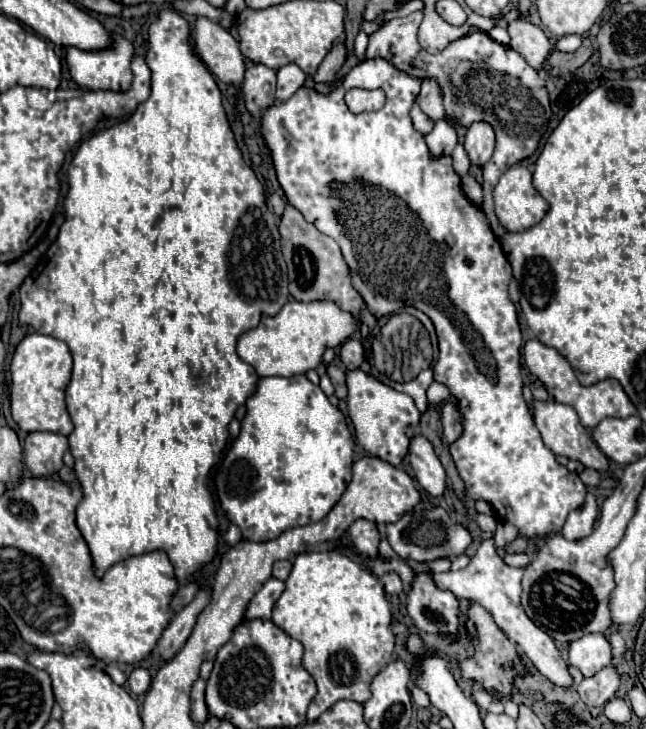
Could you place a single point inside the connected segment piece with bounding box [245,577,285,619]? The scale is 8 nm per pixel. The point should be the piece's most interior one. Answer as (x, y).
(260, 607)

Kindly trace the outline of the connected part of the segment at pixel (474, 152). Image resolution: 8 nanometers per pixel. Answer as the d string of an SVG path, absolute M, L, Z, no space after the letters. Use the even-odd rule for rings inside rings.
M485 121L473 123L467 129L463 145L465 145L473 165L485 165L491 159L493 147L495 147L495 131L493 131L493 127L489 123L485 123Z

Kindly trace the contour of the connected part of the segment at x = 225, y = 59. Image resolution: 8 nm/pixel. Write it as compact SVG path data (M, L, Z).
M197 17L193 25L193 41L201 61L215 77L231 85L239 85L243 81L243 55L239 51L239 43L229 31L207 17Z

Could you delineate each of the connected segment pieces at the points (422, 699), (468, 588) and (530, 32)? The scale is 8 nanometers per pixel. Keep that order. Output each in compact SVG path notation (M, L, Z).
M413 685L410 691L411 691L414 706L419 708L430 706L429 697L422 689Z
M485 539L481 543L481 547L477 549L475 557L471 559L471 563L461 569L461 571L447 571L447 573L433 573L435 577L435 583L437 587L441 589L449 589L453 591L455 597L461 597L461 599L469 599L469 601L477 601L481 603L495 619L495 623L507 633L507 637L511 641L515 641L523 651L525 655L531 659L531 663L539 669L541 675L545 675L555 687L575 687L573 683L573 677L571 673L567 671L567 665L565 661L561 659L557 647L555 647L555 641L543 633L523 611L521 607L522 586L521 581L523 578L523 569L515 569L515 567L509 567L503 563L503 559L497 555L497 549L495 549L495 541L493 539Z
M515 19L509 23L509 35L511 35L511 49L515 49L533 69L541 71L545 59L551 53L551 43L543 29L535 27L533 23L525 19Z

